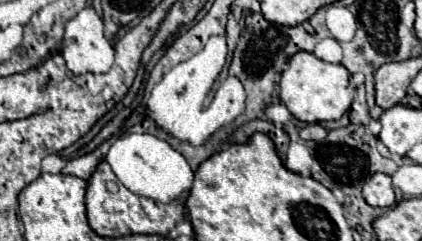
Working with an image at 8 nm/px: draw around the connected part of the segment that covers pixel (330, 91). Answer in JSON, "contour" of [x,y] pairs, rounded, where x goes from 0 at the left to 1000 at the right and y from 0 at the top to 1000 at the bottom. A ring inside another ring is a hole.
{"contour":[[[711,212],[668,295],[664,328],[664,411],[682,444],[682,461],[720,510],[758,510],[758,502],[796,502],[806,494],[834,436],[844,402],[844,369],[829,353],[829,303],[815,270],[787,270],[754,245],[744,220]]]}

